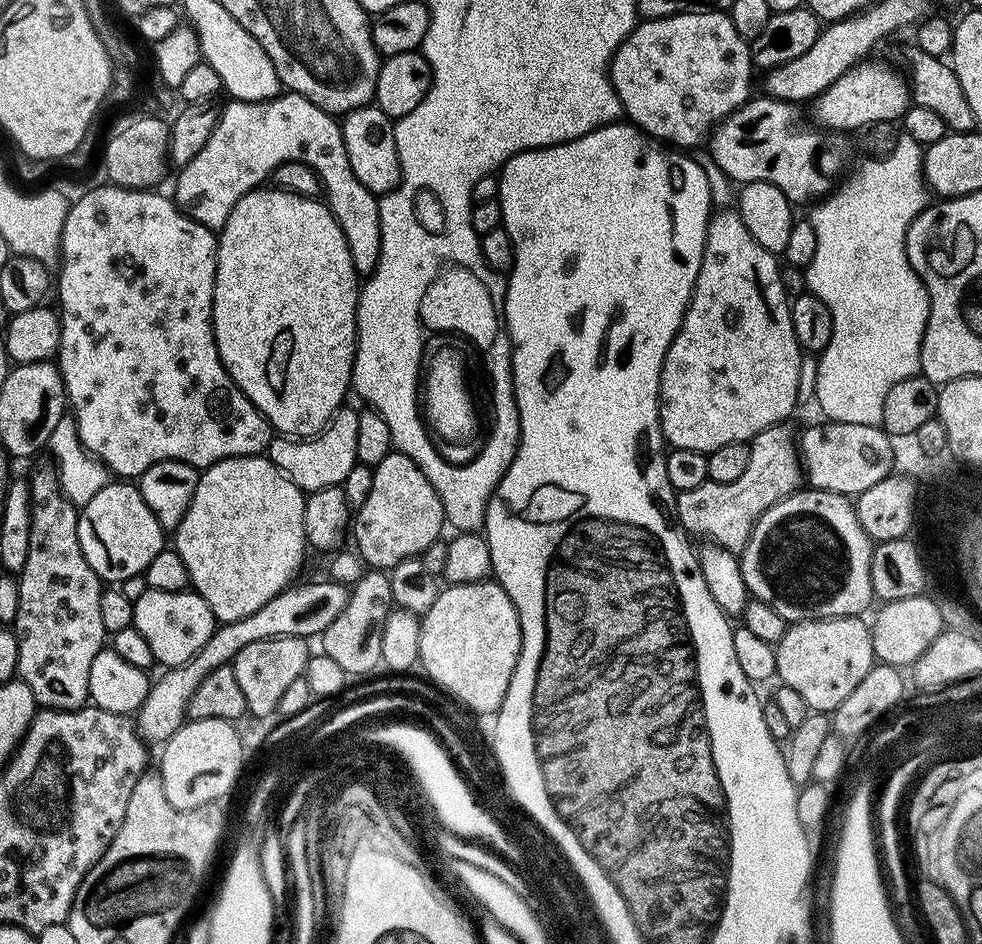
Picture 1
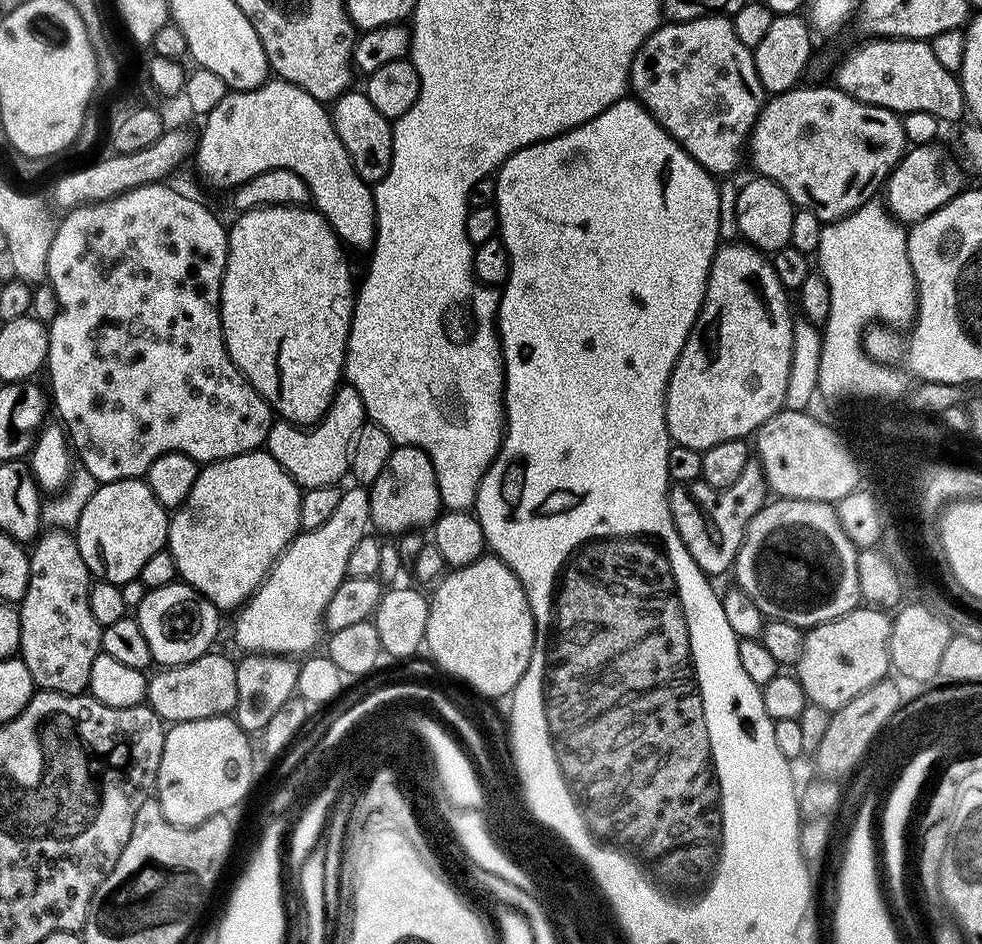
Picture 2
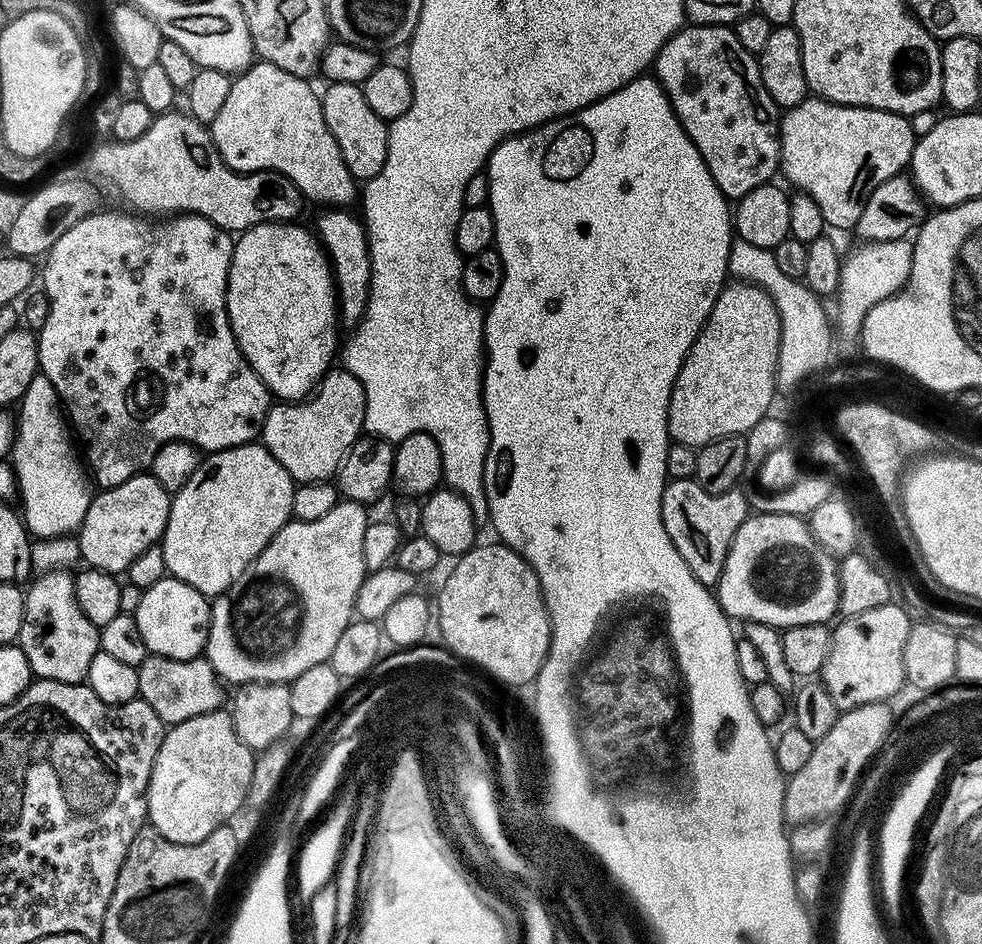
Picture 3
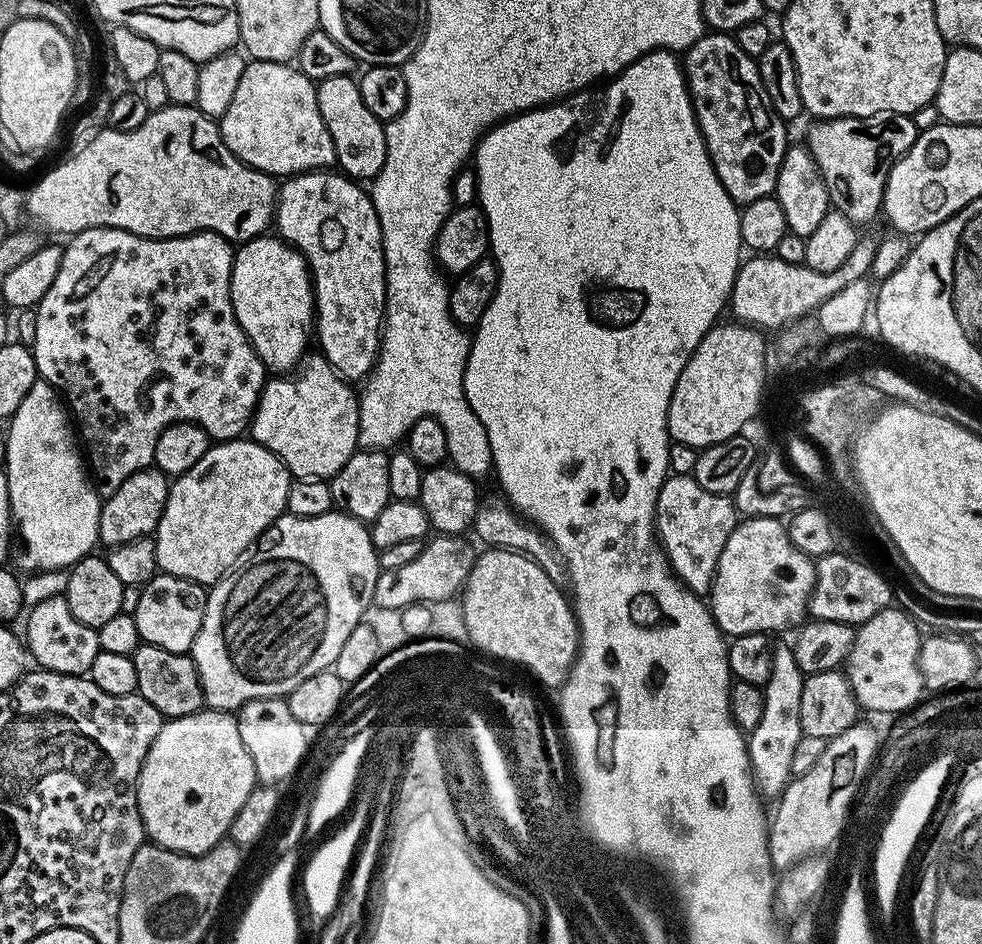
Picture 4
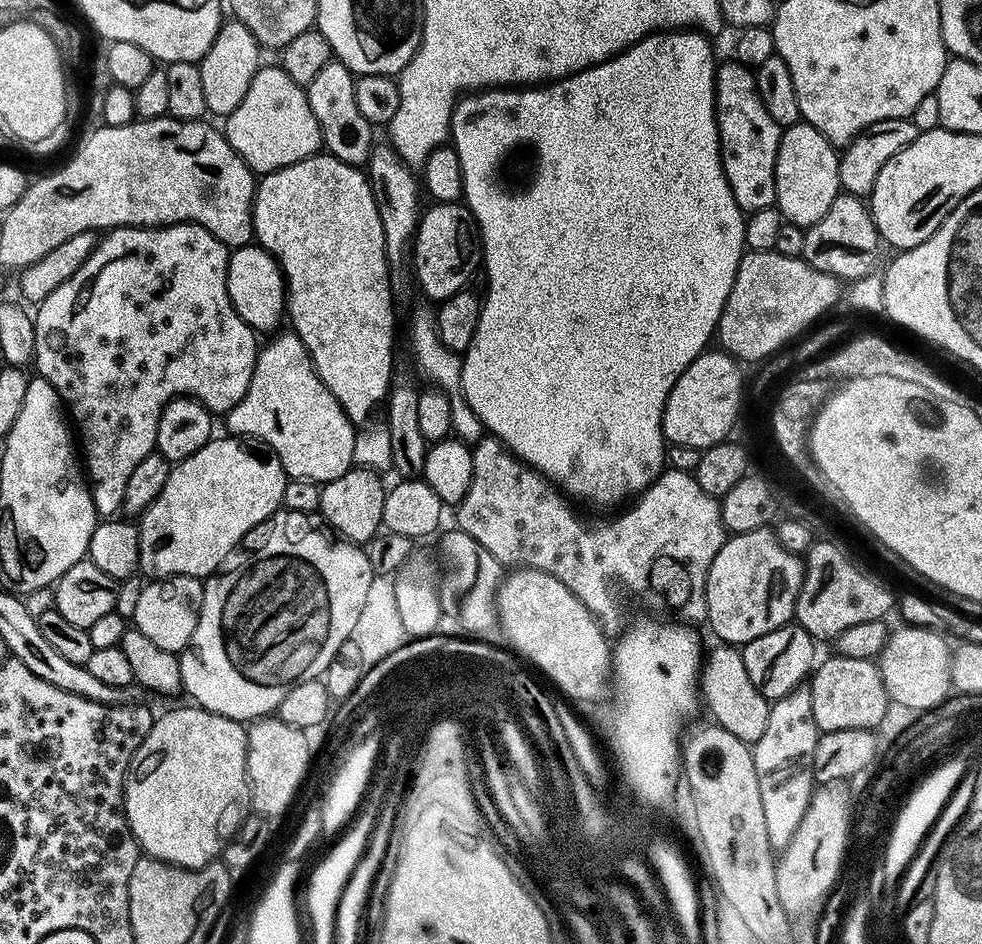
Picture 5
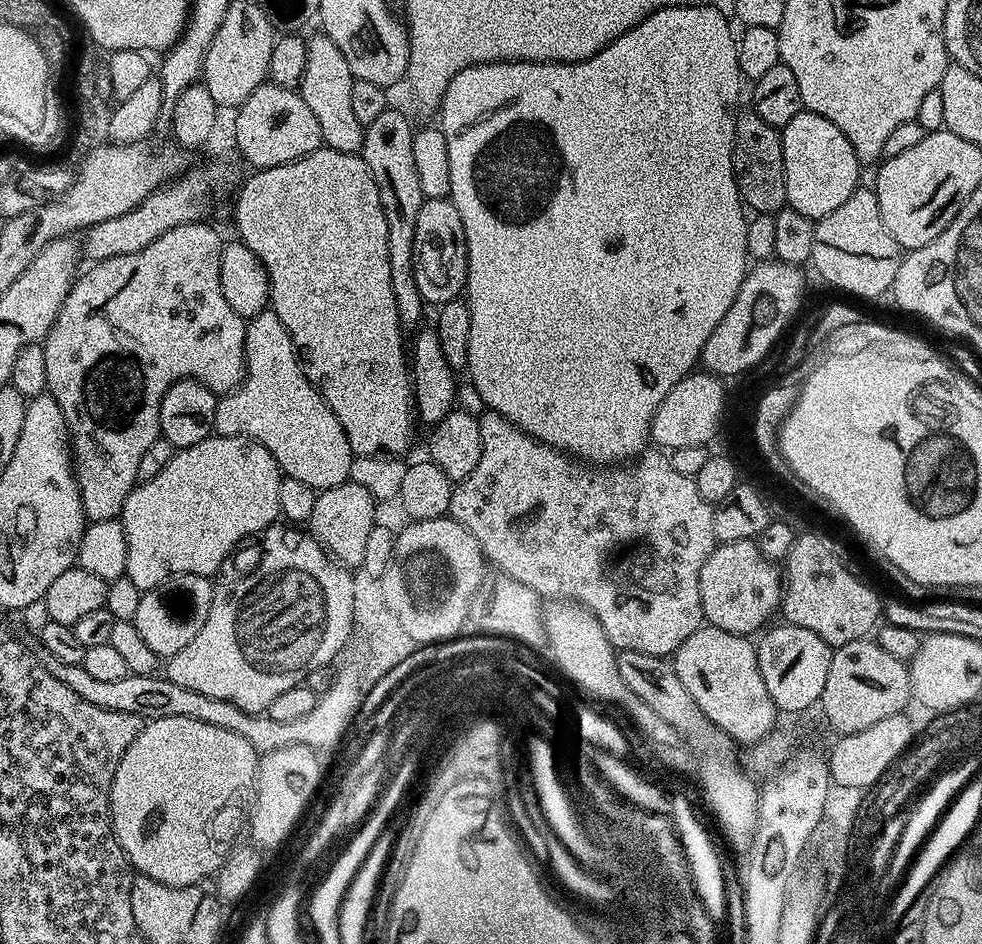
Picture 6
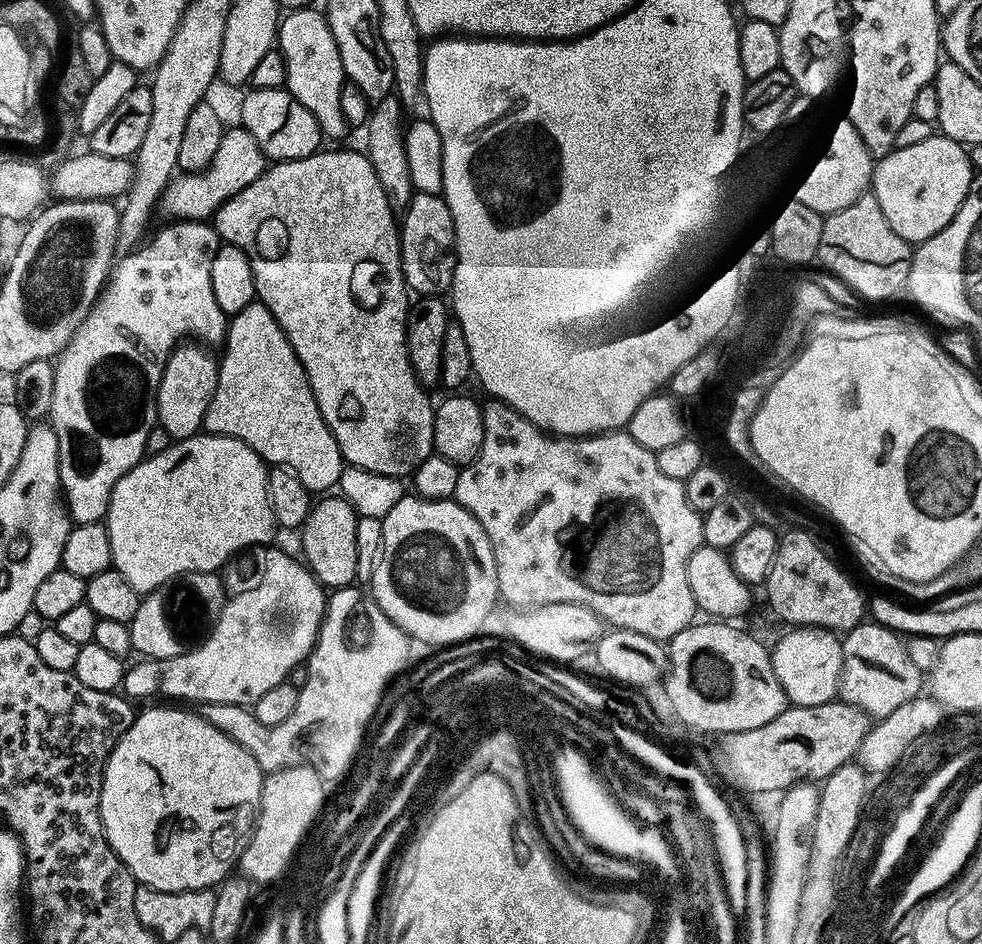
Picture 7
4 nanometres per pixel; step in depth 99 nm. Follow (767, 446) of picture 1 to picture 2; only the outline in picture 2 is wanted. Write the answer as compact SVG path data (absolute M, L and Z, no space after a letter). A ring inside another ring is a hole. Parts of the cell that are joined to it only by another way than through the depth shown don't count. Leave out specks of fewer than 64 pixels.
M749 462L742 470L742 478L729 488L711 488L703 482L673 483L668 493L668 505L678 526L678 534L690 550L690 558L698 562L705 576L717 578L724 571L731 569L736 556L744 545L744 535L748 523L762 510L769 499L770 489L764 479L764 469L759 463ZM768 496L768 497L767 497Z

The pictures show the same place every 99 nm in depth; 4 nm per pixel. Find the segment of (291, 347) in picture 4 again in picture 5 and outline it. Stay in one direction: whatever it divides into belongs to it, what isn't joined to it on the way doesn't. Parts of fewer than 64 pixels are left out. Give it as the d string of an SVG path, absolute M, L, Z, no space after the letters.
M251 243L235 249L229 255L228 293L230 294L230 302L234 306L234 310L238 310L238 314L257 333L263 334L263 332L268 332L267 334L272 334L281 327L280 319L283 321L286 316L286 283L284 273L280 271L280 264L277 260L265 248Z

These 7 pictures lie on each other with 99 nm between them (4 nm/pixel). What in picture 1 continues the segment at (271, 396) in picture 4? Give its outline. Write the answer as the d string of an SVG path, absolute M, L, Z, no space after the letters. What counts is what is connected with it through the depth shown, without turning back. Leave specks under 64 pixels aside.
M341 407L332 417L328 427L318 436L311 438L289 438L277 435L268 444L267 458L282 475L288 476L294 486L307 494L323 488L335 488L343 485L350 474L350 470L358 462L358 418L357 409Z

